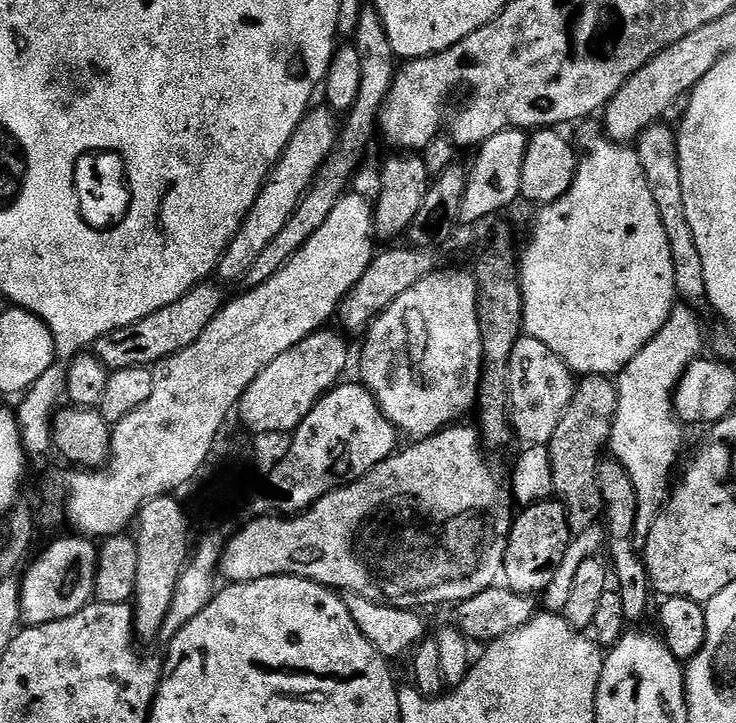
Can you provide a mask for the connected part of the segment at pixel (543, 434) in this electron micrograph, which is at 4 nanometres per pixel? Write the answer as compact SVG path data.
M521 334L514 342L509 356L508 366L508 410L512 421L512 430L517 441L524 440L525 445L542 444L547 446L562 422L562 414L570 406L576 393L578 380L572 371L550 350L550 346Z

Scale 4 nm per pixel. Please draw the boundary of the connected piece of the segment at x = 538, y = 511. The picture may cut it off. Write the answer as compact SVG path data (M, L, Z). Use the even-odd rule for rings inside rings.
M555 498L543 500L541 504L529 504L521 512L524 513L513 519L508 535L502 580L512 591L532 598L535 592L544 592L555 582L556 571L568 556L568 543L574 540L574 533L568 525L566 510Z

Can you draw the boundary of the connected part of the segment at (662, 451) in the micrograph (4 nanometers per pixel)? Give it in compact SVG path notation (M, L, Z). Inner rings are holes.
M677 306L673 308L670 318L666 322L666 326L662 326L662 330L658 330L658 334L654 334L654 338L650 338L650 342L646 342L646 346L642 346L642 350L638 350L638 354L634 354L634 358L626 367L621 368L615 377L616 397L618 398L618 406L616 407L616 417L612 419L612 438L610 441L610 452L617 462L624 467L626 472L630 474L630 482L636 491L636 523L634 532L637 537L643 538L650 534L650 530L654 526L654 522L659 518L660 512L664 509L670 495L670 483L668 479L672 476L672 467L676 464L676 454L680 450L680 428L682 422L676 417L676 407L672 405L672 393L676 390L676 383L682 378L685 370L691 366L693 360L701 355L700 347L704 344L704 332L700 329L700 320L695 316L693 309L688 306Z

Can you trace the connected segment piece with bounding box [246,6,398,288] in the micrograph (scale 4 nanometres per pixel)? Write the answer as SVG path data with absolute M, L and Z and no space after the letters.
M365 6L360 11L356 35L354 37L354 55L358 66L362 72L358 98L354 106L347 113L348 125L339 129L338 135L333 143L331 152L324 157L324 162L317 170L315 178L312 179L312 186L300 197L300 204L293 210L292 216L274 234L274 238L258 254L258 258L250 265L246 273L246 282L248 288L257 288L262 286L282 266L288 261L301 246L312 237L315 232L326 222L334 210L334 206L349 191L348 183L352 180L352 175L356 172L356 166L364 154L364 147L368 144L372 132L374 136L374 127L378 122L378 115L384 99L388 95L388 90L392 85L392 78L395 75L398 64L392 55L390 38L386 38L386 30L382 26L382 18L376 13L376 9L371 6Z

